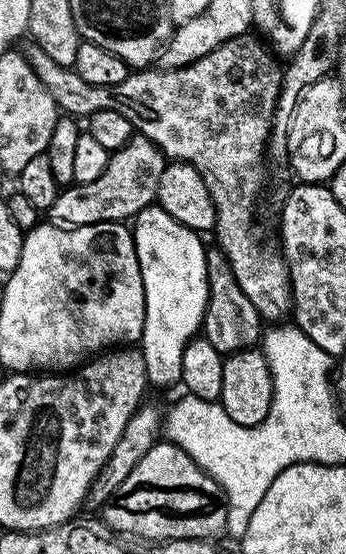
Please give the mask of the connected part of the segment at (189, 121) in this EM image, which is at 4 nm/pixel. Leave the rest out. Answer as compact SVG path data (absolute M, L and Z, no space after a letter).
M248 34L227 40L217 50L205 54L197 62L184 68L160 67L155 70L135 70L117 86L93 86L81 78L74 68L63 68L41 46L33 42L21 48L33 74L53 94L55 105L60 113L76 118L90 118L97 110L117 110L129 118L132 129L138 135L149 138L160 148L168 161L180 164L192 164L205 178L205 186L215 203L214 243L225 254L241 290L257 306L260 317L267 322L283 322L292 315L291 279L287 273L287 261L278 251L275 252L263 241L261 233L255 229L255 203L259 200L259 191L263 188L263 168L265 153L271 135L274 110L277 106L279 91L282 88L284 69L279 66L272 49L258 35Z

